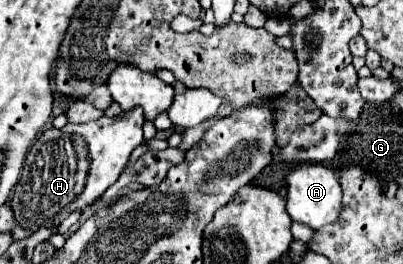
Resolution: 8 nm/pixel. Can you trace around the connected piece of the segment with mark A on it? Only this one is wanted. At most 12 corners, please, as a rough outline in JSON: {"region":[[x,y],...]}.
{"region":[[305,164],[287,176],[287,212],[319,230],[339,220],[333,170]]}

